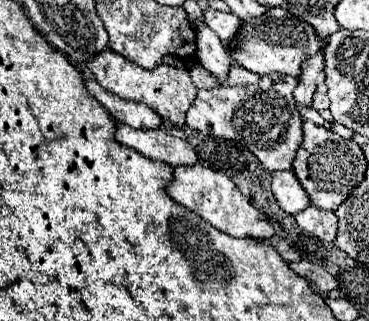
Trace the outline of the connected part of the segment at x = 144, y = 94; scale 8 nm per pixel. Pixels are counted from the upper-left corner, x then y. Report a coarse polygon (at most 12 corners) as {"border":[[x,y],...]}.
{"border":[[112,50],[88,68],[124,100],[184,126],[196,86],[186,68],[146,70]]}

